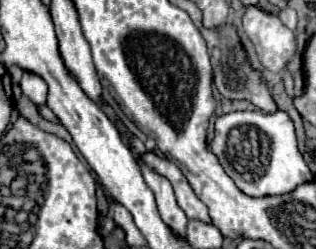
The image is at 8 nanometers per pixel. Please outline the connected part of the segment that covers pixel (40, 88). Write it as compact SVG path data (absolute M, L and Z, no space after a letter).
M24 73L22 81L20 81L20 89L22 89L22 93L24 93L34 105L42 105L42 103L46 103L48 85L46 85L46 81L44 81L42 77Z

